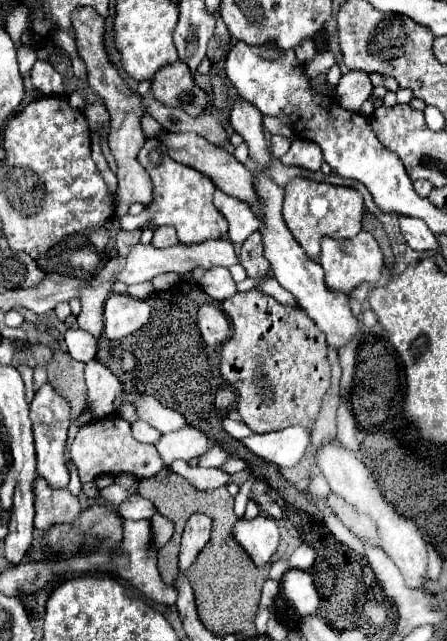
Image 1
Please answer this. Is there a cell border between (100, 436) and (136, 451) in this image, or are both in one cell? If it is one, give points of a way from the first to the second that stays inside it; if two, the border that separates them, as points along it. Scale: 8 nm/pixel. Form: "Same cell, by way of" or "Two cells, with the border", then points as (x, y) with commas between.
Same cell, by way of (117, 445)

